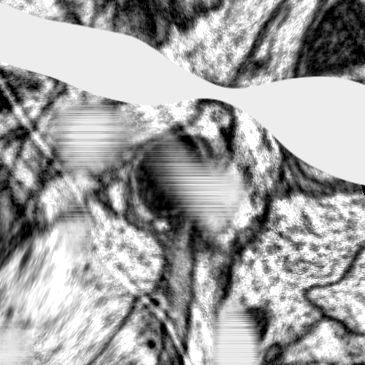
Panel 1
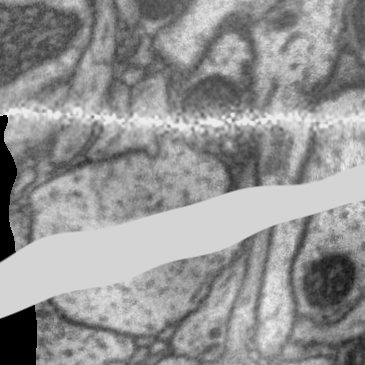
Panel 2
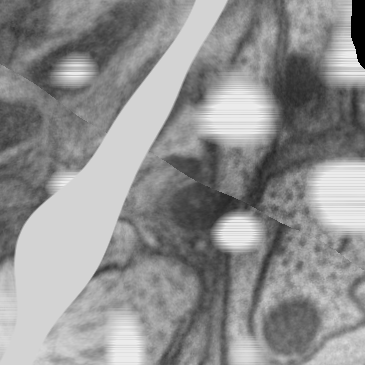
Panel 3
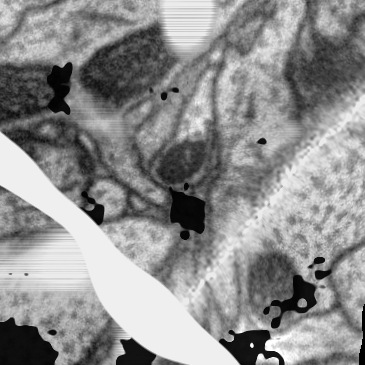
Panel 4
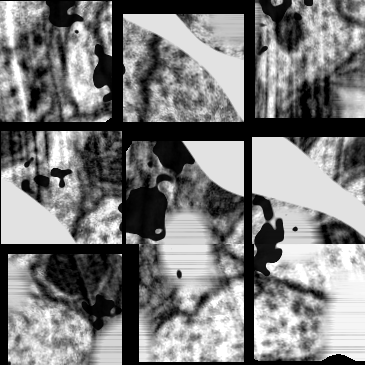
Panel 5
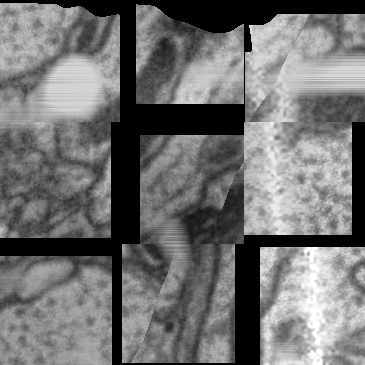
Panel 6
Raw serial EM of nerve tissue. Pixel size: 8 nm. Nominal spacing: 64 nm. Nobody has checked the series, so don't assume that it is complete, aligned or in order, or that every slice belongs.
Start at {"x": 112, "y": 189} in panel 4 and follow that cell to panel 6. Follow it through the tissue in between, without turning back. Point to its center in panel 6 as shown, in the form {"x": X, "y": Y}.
{"x": 43, "y": 273}

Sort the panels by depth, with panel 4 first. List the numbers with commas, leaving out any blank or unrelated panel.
4, 3, 2, 1, 6, 5

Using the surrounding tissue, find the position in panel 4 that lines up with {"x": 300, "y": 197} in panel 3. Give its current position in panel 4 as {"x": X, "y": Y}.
{"x": 349, "y": 171}

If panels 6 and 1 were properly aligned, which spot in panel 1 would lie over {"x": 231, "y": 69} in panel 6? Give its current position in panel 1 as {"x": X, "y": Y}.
{"x": 216, "y": 33}

